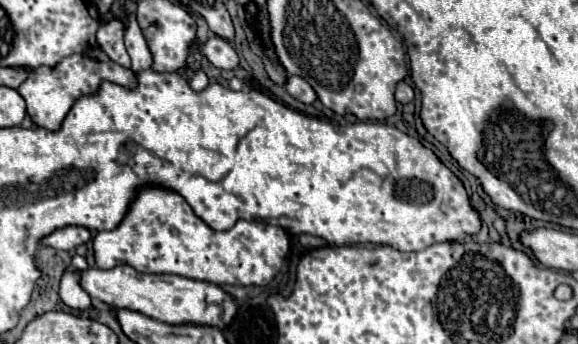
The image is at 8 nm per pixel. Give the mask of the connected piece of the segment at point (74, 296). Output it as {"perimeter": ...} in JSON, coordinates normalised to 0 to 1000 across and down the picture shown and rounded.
{"perimeter":[[[128,741],[121,770],[111,782],[111,799],[104,811],[104,863],[121,898],[152,898],[156,892],[156,858],[145,846],[138,823],[142,788],[152,782],[152,767],[145,747]]]}

